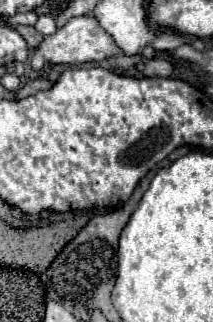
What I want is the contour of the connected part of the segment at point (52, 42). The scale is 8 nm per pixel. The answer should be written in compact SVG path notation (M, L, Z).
M78 16L72 18L66 26L58 28L52 36L46 36L38 50L32 54L32 68L40 70L44 62L52 64L86 64L86 62L100 62L118 54L120 48L116 46L114 38L96 22L94 16Z

